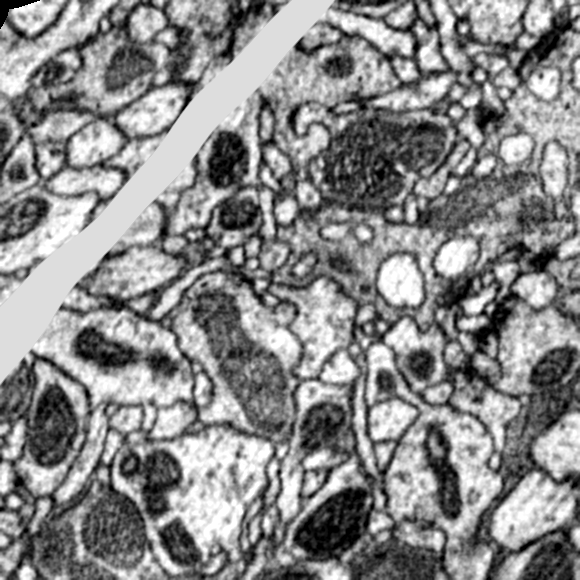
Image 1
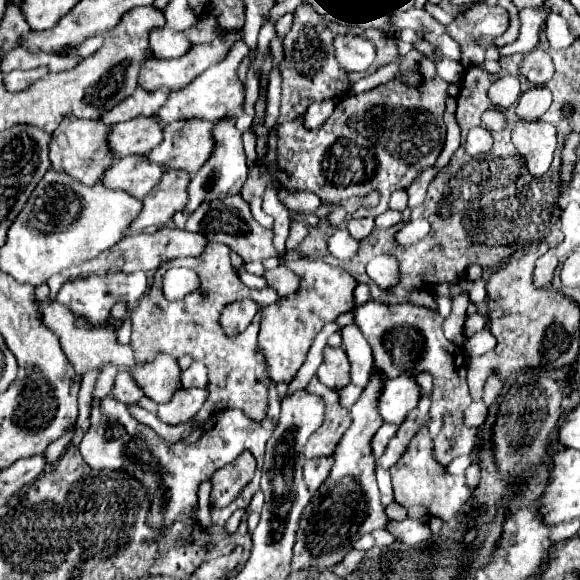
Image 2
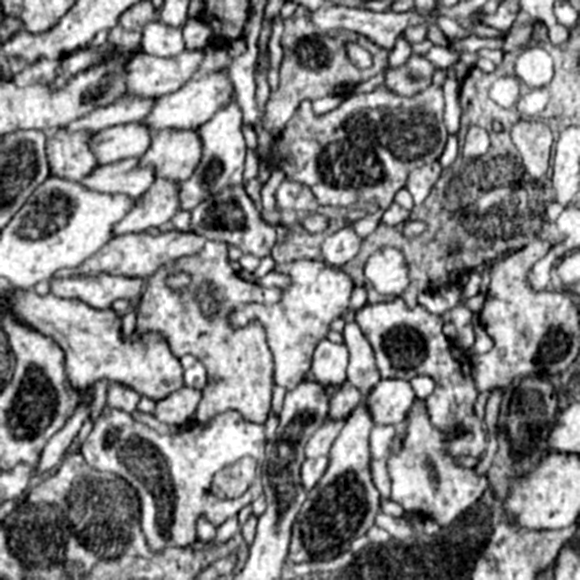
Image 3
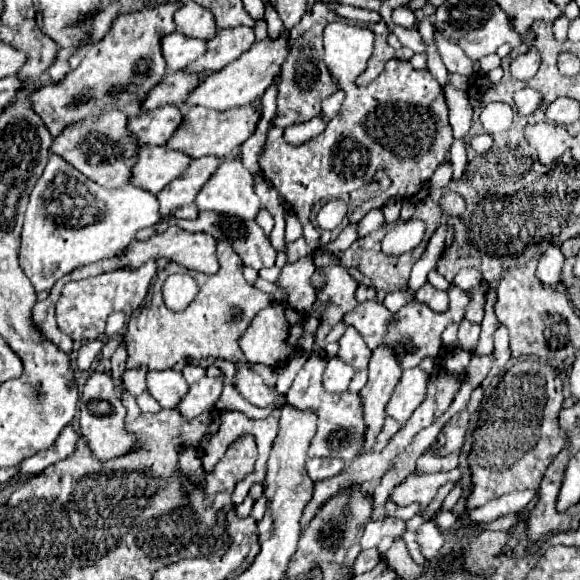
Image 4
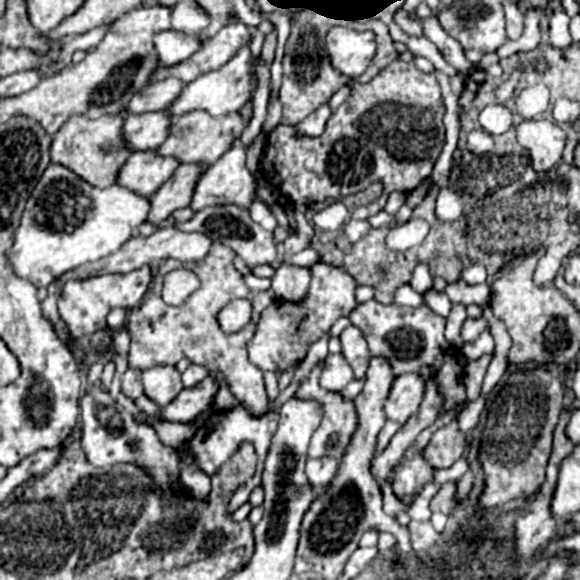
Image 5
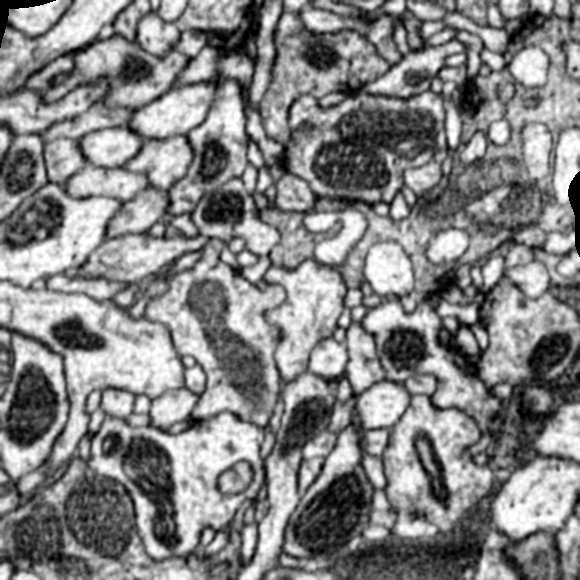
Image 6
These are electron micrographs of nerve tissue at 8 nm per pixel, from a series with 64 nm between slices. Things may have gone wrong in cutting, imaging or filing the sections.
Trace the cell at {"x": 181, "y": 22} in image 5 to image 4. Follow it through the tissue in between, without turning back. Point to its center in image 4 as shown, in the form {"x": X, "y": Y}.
{"x": 196, "y": 22}

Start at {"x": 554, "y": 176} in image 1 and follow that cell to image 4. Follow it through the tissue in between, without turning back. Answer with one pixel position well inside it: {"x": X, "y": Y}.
{"x": 551, "y": 140}

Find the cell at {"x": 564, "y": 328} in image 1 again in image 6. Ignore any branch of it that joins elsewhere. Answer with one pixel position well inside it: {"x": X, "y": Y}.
{"x": 531, "y": 339}

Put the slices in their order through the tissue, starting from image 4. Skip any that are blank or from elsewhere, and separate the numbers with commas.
4, 5, 2, 3, 6, 1

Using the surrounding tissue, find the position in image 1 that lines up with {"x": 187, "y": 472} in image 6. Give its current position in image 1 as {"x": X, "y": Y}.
{"x": 196, "y": 481}

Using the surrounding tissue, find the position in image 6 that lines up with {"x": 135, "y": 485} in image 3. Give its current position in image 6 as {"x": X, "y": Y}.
{"x": 135, "y": 485}

